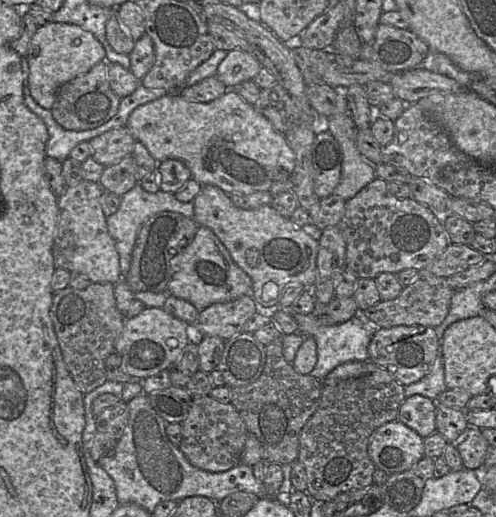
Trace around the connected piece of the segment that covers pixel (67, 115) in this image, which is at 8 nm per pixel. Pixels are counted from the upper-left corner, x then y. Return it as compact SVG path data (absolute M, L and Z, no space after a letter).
M101 61L88 72L63 84L50 109L54 120L64 129L86 131L109 121L118 111L121 98L111 89L107 77L107 62Z

